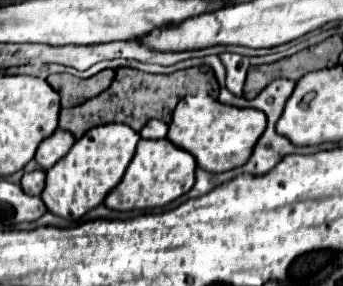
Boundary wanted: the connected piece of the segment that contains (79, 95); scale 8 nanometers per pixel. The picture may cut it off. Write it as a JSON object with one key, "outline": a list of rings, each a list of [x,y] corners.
{"outline":[[[105,69],[89,79],[79,79],[69,73],[57,73],[57,75],[49,75],[47,83],[61,95],[61,107],[75,107],[97,97],[101,91],[105,91],[111,85],[113,79],[115,79],[115,71]]]}

